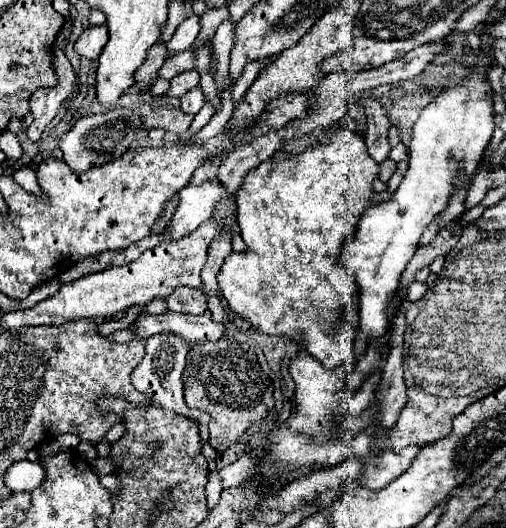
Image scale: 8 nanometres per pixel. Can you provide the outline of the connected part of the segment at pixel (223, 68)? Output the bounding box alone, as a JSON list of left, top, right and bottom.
[213,19,235,95]

